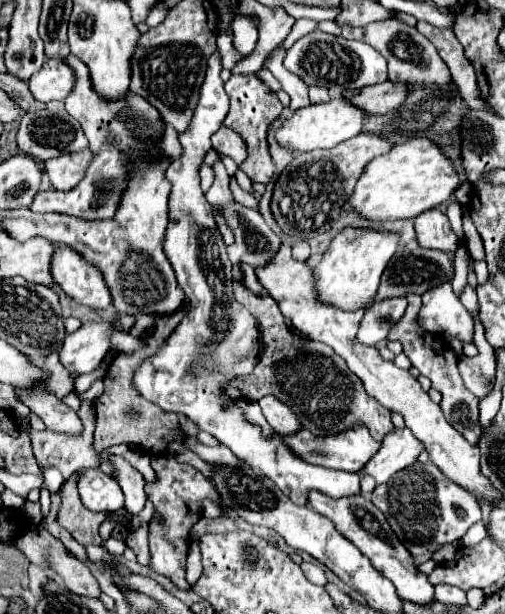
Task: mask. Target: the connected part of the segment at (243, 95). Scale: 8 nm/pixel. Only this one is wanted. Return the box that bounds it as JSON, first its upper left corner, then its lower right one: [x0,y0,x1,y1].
[224,74,284,184]

